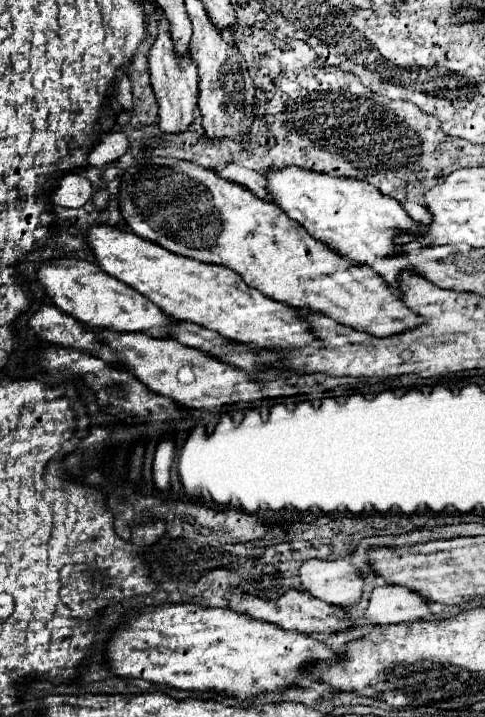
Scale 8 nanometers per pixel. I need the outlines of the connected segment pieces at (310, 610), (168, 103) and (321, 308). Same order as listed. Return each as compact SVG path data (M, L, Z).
M289 590L277 602L263 600L263 598L257 598L257 596L247 596L247 594L241 594L241 592L233 592L227 600L229 600L229 608L231 610L249 614L251 618L257 618L257 620L267 620L271 624L277 624L277 626L293 630L293 632L327 634L329 636L329 634L335 634L335 632L345 632L345 630L355 626L351 622L349 614L341 606L327 604L327 602L315 598L315 596L307 594L307 592L301 592L301 590Z
M165 18L159 20L159 36L155 46L149 54L149 74L151 74L151 86L159 100L159 128L167 134L177 134L189 130L189 126L195 120L197 110L197 94L199 94L199 78L197 78L197 66L195 62L187 58L179 58L179 54L173 48L171 36L169 36L169 22Z
M173 160L169 166L133 166L121 176L119 186L119 210L127 226L141 238L155 242L167 248L173 254L195 258L205 264L219 264L235 270L243 282L261 294L283 302L297 310L321 312L339 324L351 326L359 332L367 332L371 336L391 336L401 334L403 330L411 330L423 324L413 310L409 310L399 294L391 290L385 280L375 274L369 266L355 266L341 254L329 250L323 242L309 236L299 222L287 218L279 206L257 198L251 190L229 182L207 170L203 166L191 162Z

